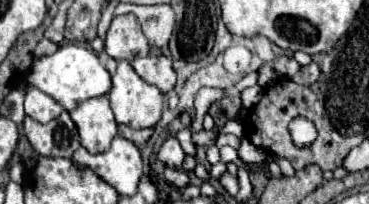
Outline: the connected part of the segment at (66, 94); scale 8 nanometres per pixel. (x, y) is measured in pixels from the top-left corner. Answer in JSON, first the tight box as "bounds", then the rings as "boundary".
{"bounds":[26,42,110,112],"boundary":[[[72,42],[60,44],[60,48],[50,56],[34,58],[26,80],[30,86],[36,86],[42,92],[46,92],[48,96],[52,96],[68,112],[74,110],[80,102],[84,102],[88,98],[102,96],[102,94],[110,92],[110,74],[100,64],[96,52],[92,52],[90,48],[84,48],[84,46],[72,44]]]}

